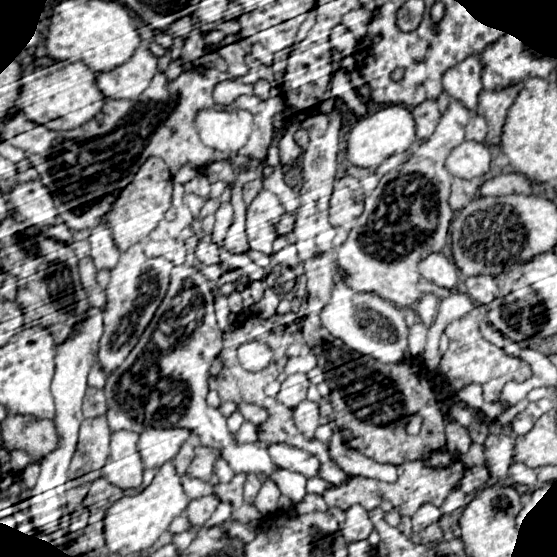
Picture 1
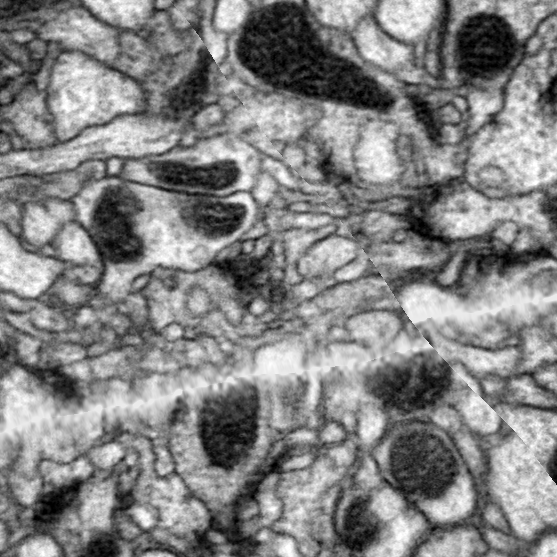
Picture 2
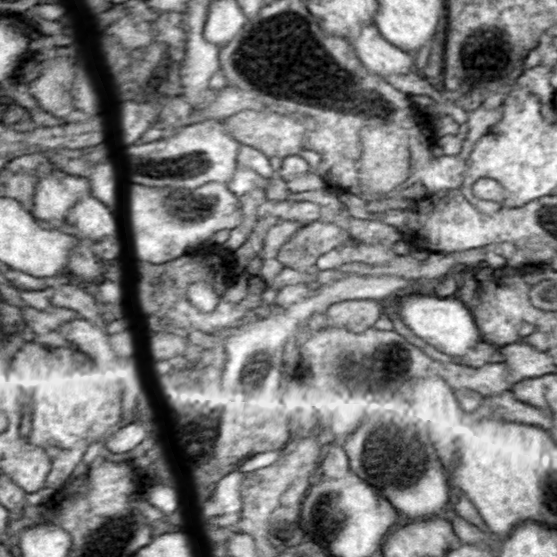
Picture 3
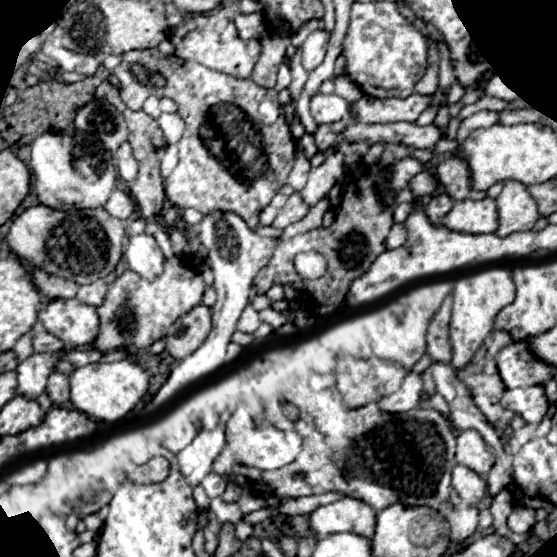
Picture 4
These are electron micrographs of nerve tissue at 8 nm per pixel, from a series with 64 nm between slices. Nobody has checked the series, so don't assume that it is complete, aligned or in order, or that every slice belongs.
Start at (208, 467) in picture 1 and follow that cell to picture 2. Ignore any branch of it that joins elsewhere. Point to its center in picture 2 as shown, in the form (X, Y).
(68, 292)

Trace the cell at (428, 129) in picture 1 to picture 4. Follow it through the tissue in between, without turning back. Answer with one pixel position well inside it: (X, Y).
(57, 392)

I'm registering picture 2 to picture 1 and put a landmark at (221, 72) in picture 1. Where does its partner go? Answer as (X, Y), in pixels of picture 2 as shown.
(425, 135)

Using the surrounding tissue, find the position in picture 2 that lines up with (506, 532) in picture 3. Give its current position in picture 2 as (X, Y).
(531, 537)

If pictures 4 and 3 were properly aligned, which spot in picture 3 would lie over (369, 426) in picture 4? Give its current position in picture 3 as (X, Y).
(296, 99)

